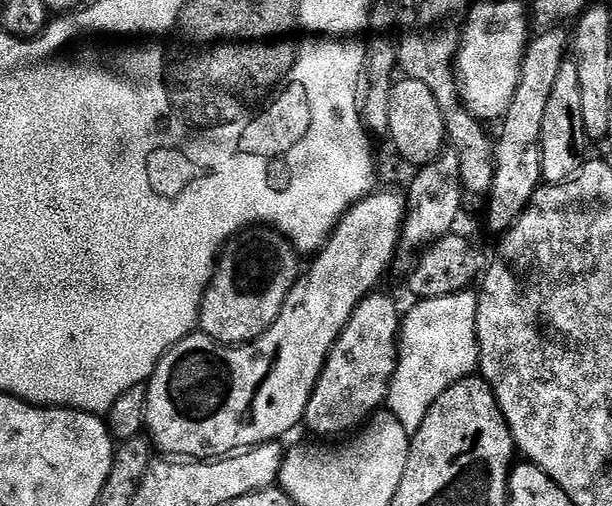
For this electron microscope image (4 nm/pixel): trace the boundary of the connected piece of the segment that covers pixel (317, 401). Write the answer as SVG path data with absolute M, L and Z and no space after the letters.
M375 291L364 297L362 303L355 308L349 323L335 340L335 346L331 348L325 367L313 387L313 395L307 404L302 424L305 429L307 425L309 432L319 436L316 438L339 439L344 435L354 434L380 412L381 406L386 402L387 392L395 374L395 364L399 361L401 352L401 309L399 313L394 299L379 292Z

